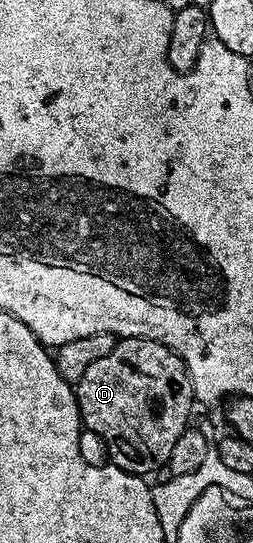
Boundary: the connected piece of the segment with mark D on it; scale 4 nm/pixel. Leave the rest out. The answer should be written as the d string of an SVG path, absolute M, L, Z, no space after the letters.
M118 338L112 352L95 360L84 371L84 376L80 376L76 393L83 427L106 445L106 454L110 457L107 459L130 474L143 476L150 476L153 470L162 470L167 465L176 440L191 425L190 409L196 406L190 373L182 358L164 344L147 338Z

